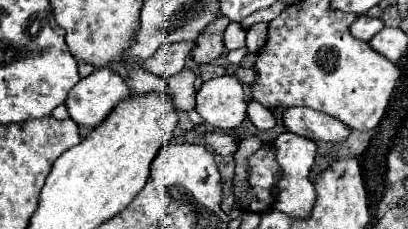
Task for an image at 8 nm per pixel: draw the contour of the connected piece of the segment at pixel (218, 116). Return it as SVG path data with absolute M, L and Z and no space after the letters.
M234 75L214 77L196 91L196 111L204 123L230 131L238 127L246 117L246 99L242 83Z

